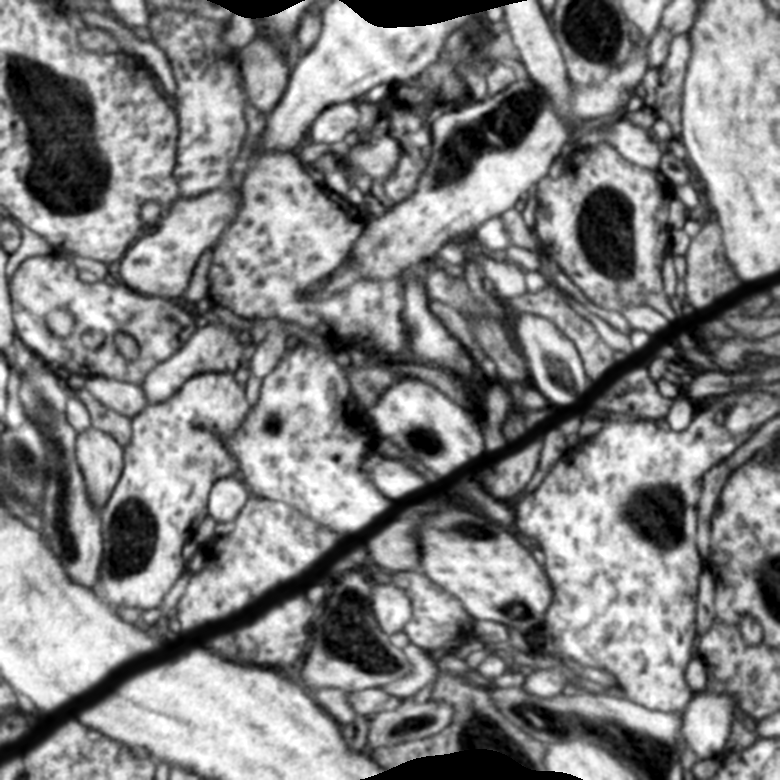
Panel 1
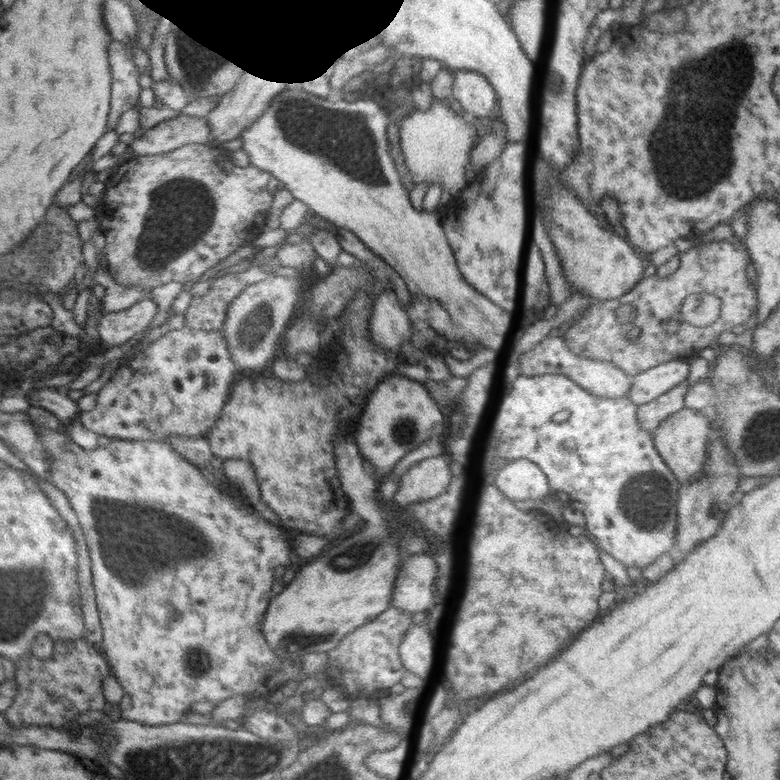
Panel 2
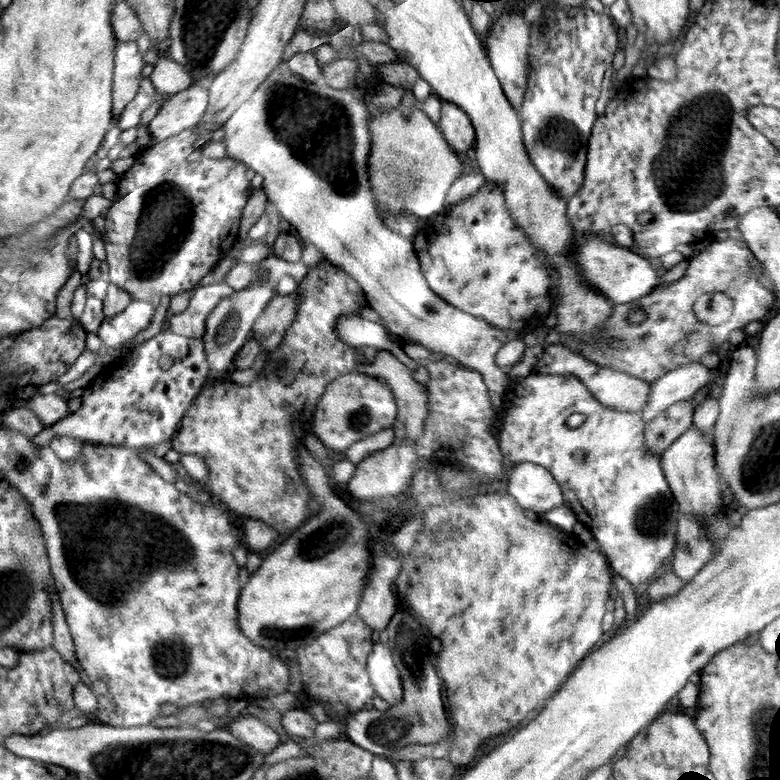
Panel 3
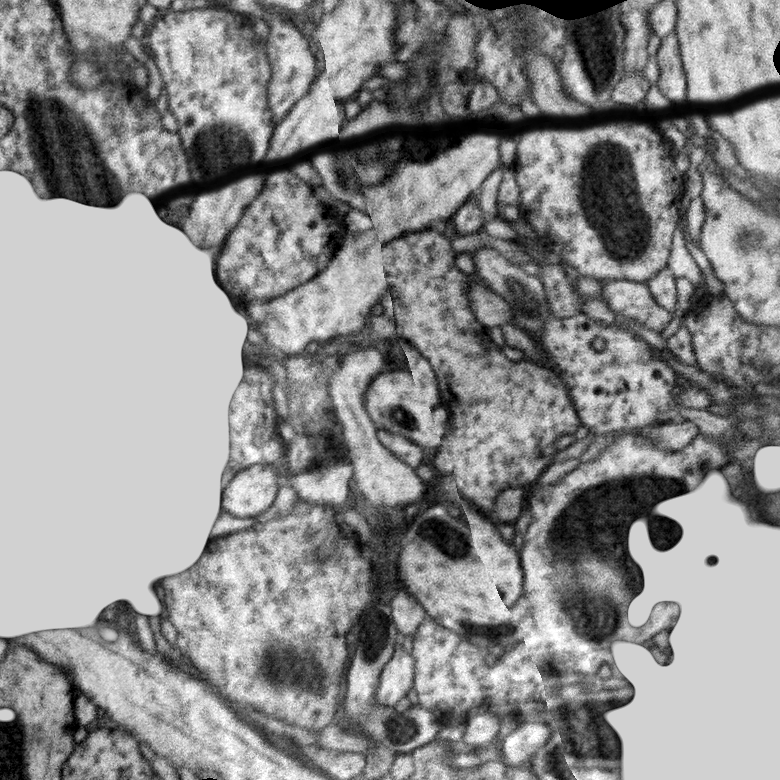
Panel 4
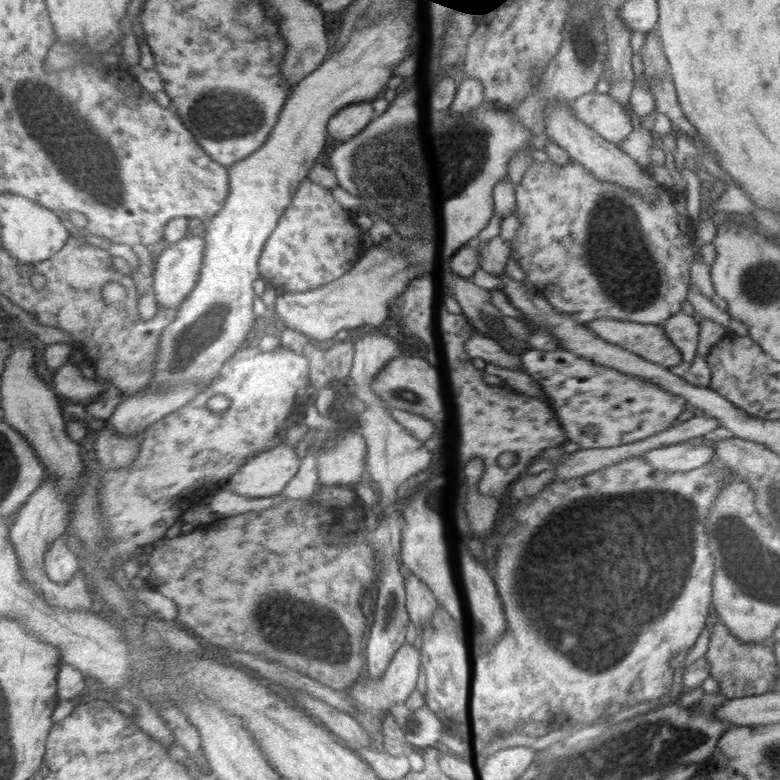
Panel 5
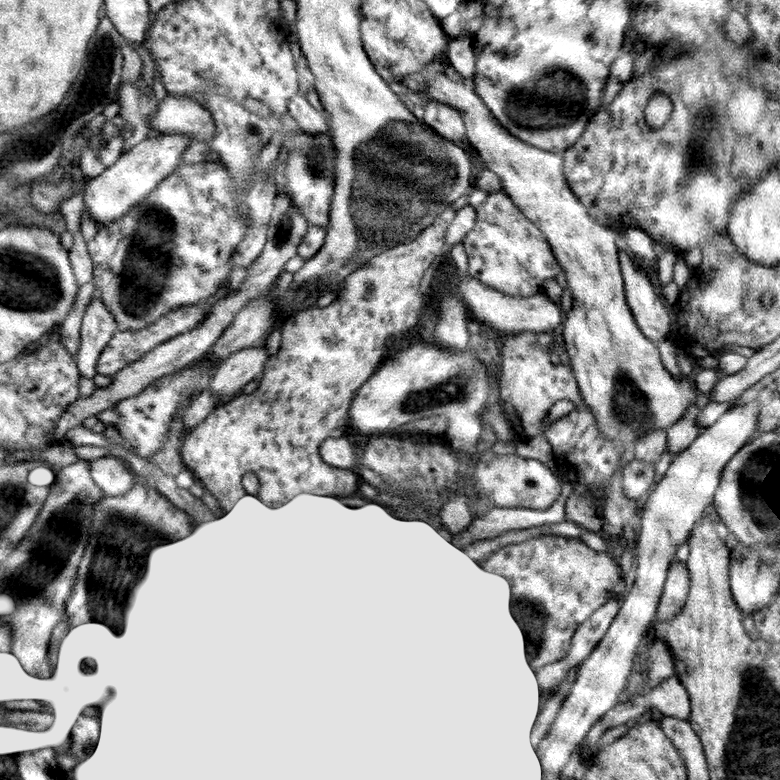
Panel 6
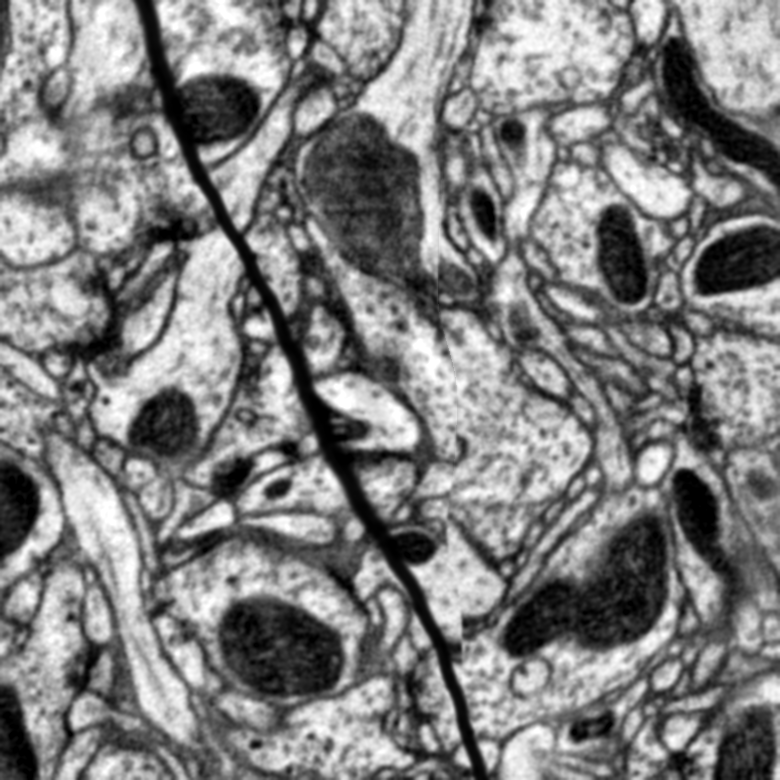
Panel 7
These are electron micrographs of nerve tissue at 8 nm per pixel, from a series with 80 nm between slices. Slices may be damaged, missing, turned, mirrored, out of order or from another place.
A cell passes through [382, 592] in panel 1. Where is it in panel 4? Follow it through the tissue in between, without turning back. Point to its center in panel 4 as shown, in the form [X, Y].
[398, 677]

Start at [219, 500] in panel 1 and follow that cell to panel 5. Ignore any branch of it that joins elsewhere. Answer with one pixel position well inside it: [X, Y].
[266, 475]

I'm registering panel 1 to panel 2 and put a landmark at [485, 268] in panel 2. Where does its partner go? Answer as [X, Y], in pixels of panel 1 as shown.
[314, 254]

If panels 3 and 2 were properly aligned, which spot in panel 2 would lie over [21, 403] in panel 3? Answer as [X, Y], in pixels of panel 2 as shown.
[33, 403]

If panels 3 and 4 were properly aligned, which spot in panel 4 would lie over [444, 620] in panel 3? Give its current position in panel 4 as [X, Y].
[338, 617]

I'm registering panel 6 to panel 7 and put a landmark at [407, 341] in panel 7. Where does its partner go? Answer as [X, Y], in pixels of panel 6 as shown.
[369, 312]

